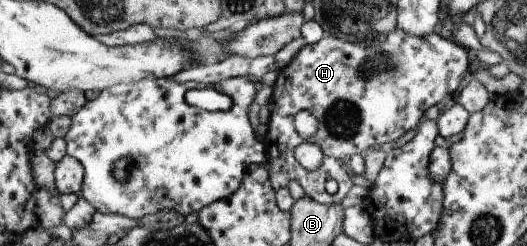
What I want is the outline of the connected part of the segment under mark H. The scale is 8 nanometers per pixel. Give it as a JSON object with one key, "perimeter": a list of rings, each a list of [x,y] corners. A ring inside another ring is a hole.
{"perimeter":[[[395,27],[392,28],[383,39],[383,42],[379,44],[379,46],[371,46],[364,45],[358,42],[349,42],[348,40],[343,40],[338,36],[327,35],[324,34],[322,39],[313,44],[306,44],[301,47],[301,49],[296,53],[295,56],[291,59],[289,64],[285,65],[281,70],[279,70],[278,77],[273,87],[273,95],[271,96],[269,108],[270,108],[270,117],[269,122],[267,123],[267,132],[265,133],[265,144],[267,151],[268,162],[272,164],[272,169],[270,170],[270,178],[272,180],[272,184],[275,187],[276,192],[283,187],[289,186],[289,182],[291,180],[298,180],[300,186],[305,190],[305,194],[315,199],[317,202],[323,204],[337,204],[343,202],[343,199],[349,194],[349,190],[351,190],[351,186],[355,186],[355,183],[351,180],[352,174],[347,169],[347,160],[351,158],[351,154],[355,154],[355,152],[364,152],[365,148],[372,148],[372,146],[379,146],[379,144],[383,144],[383,142],[394,141],[396,138],[399,138],[402,134],[405,134],[407,130],[411,130],[417,126],[417,122],[419,122],[423,118],[423,112],[429,108],[429,106],[433,106],[437,104],[442,98],[446,98],[448,94],[453,94],[455,90],[457,90],[457,86],[459,86],[459,82],[461,82],[461,78],[465,72],[468,71],[467,68],[467,53],[466,50],[457,43],[451,42],[451,40],[443,39],[438,33],[431,33],[422,36],[421,38],[407,34],[402,28]],[[301,110],[311,110],[311,112],[315,112],[315,116],[319,118],[319,132],[315,134],[315,136],[311,136],[311,140],[309,142],[315,143],[319,145],[325,154],[325,166],[319,168],[319,170],[312,171],[307,170],[301,162],[298,162],[295,149],[306,143],[308,140],[305,138],[301,138],[299,132],[295,128],[295,116],[301,112]],[[329,180],[335,180],[338,184],[338,190],[334,194],[329,194],[327,192],[327,182]]]}

